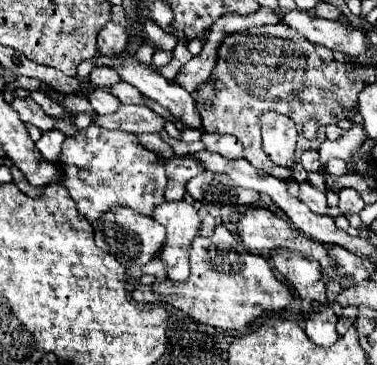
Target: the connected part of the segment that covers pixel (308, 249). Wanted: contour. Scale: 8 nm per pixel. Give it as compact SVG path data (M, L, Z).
M248 207L246 213L242 215L242 219L238 221L238 233L240 233L242 243L244 243L250 251L254 251L254 253L256 253L256 251L274 253L274 251L278 251L278 249L286 249L286 251L296 251L296 253L300 253L300 255L304 255L304 257L310 257L310 255L312 255L314 259L318 259L320 267L334 267L334 265L336 265L334 259L330 259L328 249L326 249L322 243L318 243L318 241L314 241L314 239L308 239L304 233L292 229L284 219L280 219L278 215L274 215L274 213L268 211L268 209Z

